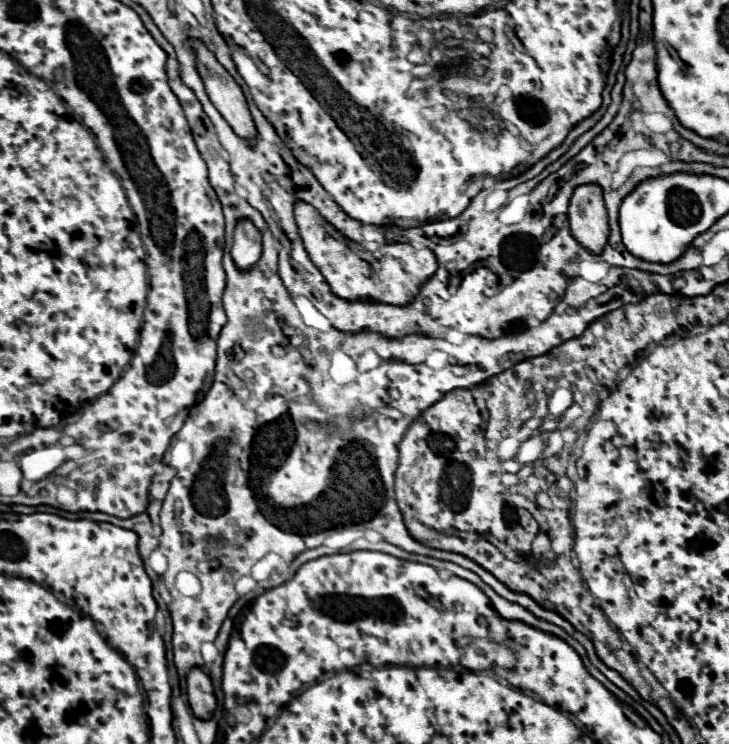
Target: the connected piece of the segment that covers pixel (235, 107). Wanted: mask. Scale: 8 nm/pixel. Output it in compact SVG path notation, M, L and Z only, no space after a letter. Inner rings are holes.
M191 39L191 45L197 51L197 71L205 83L211 103L217 107L217 111L225 117L225 121L233 127L233 131L241 139L255 143L257 141L255 121L249 113L249 107L247 107L241 87L217 63L215 55L201 41Z

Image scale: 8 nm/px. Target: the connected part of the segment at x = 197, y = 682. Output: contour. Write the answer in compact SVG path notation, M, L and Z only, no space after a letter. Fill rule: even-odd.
M191 669L187 675L187 693L189 693L189 705L197 719L209 721L213 717L213 711L217 707L211 679L203 673L203 669Z

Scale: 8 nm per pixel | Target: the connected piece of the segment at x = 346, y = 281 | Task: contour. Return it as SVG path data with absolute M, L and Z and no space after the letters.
M303 201L295 203L295 221L311 261L325 277L331 291L345 301L371 301L405 307L419 295L423 283L427 283L437 271L433 251L415 249L409 243L389 243L379 247L375 253L361 251L353 241L327 223L315 207Z

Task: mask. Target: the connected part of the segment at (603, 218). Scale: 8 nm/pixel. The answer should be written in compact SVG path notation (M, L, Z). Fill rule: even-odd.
M581 185L569 203L569 227L575 241L587 251L599 255L607 243L609 225L603 195L597 185Z

